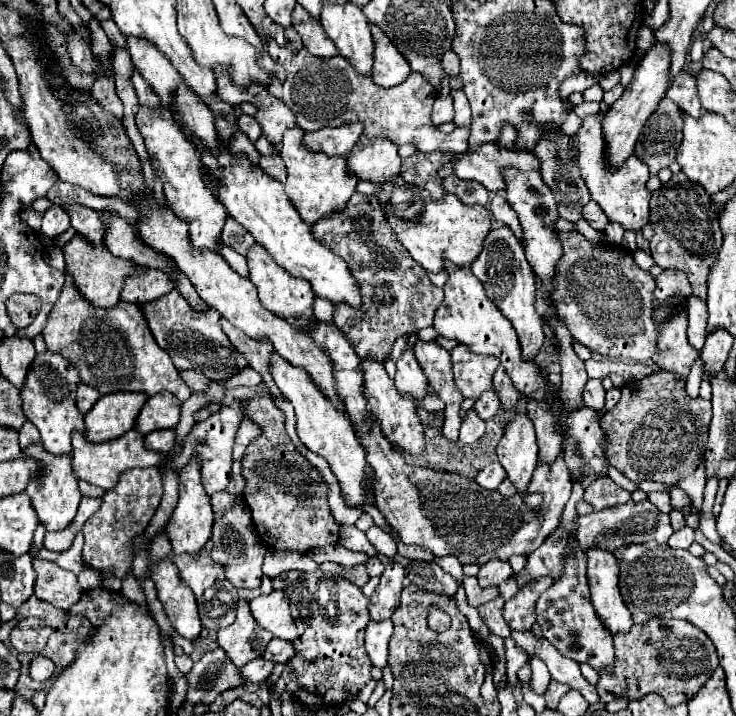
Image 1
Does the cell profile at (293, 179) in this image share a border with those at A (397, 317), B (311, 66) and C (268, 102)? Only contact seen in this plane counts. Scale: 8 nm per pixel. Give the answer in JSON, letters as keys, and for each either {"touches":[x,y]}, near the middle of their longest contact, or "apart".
{"A":{"touches":[332,213]},"B":{"touches":[300,127]},"C":{"touches":[283,134]}}

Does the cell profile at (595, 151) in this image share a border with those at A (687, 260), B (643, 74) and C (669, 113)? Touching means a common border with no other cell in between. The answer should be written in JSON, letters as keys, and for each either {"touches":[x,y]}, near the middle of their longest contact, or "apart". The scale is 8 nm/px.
{"A":{"touches":[649,207]},"B":{"touches":[606,147]},"C":{"touches":[643,162]}}

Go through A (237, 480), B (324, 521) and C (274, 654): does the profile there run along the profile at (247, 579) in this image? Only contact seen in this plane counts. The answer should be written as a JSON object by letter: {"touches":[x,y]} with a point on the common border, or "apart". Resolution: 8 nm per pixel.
{"A":{"touches":[233,493]},"B":{"touches":[253,523]},"C":"apart"}

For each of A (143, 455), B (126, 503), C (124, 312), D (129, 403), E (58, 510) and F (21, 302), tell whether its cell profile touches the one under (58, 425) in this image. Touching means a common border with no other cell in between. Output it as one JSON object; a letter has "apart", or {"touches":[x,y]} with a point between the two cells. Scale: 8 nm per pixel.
{"A":{"touches":[71,438]},"B":"apart","C":{"touches":[70,361]},"D":{"touches":[84,422]},"E":{"touches":[50,452]},"F":"apart"}

